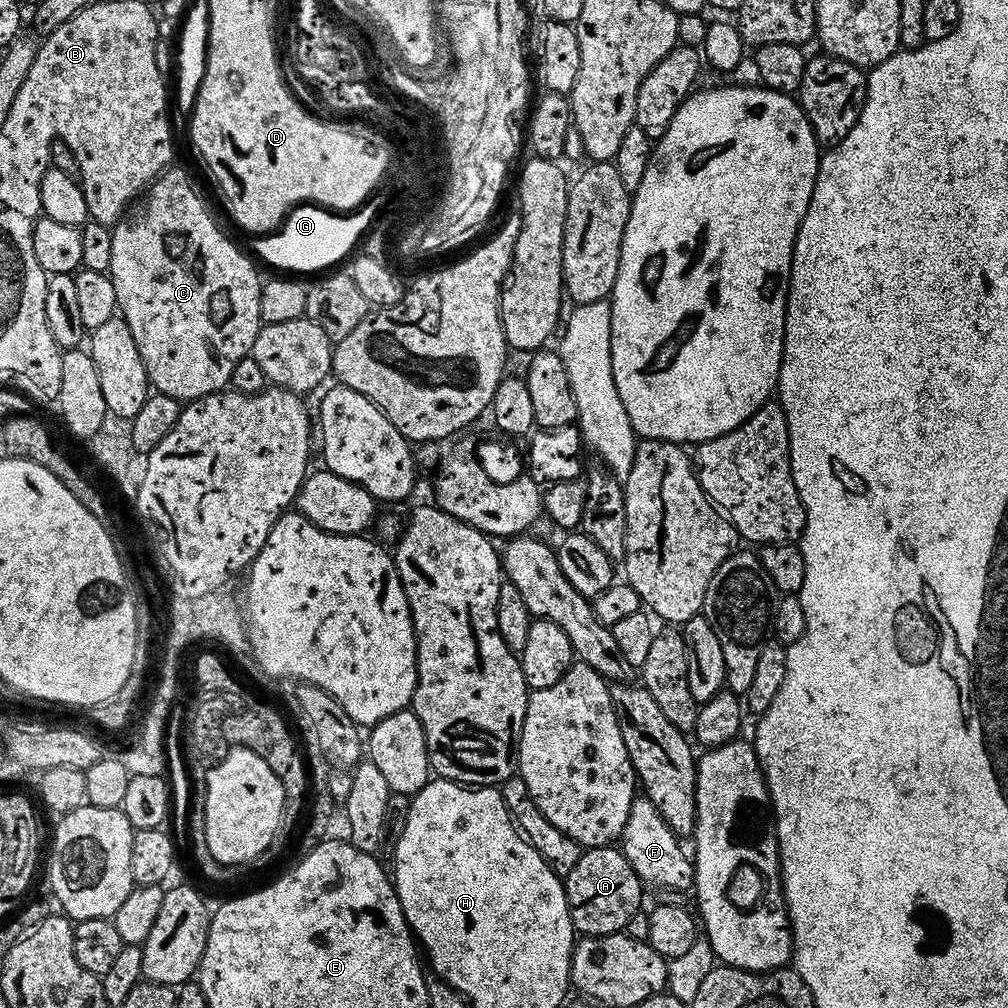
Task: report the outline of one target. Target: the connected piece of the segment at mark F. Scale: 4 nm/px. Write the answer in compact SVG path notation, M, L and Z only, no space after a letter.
M633 810L628 815L628 826L622 837L622 851L638 878L648 886L673 888L676 892L691 893L694 888L696 870L690 856L684 853L681 837L673 832L659 811L640 812Z

